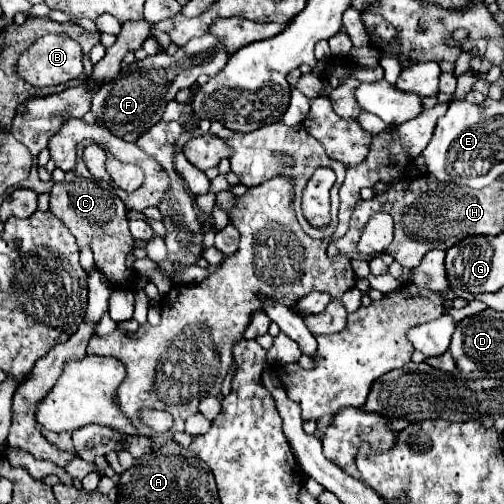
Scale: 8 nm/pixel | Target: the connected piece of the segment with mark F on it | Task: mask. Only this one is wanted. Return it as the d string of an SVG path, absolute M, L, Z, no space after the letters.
M204 34L178 48L172 56L162 52L156 56L146 56L144 60L138 60L134 64L124 64L120 74L104 82L102 90L98 90L92 98L92 114L96 118L96 124L108 128L114 136L126 142L136 142L144 132L148 132L162 120L162 112L168 100L172 100L178 90L194 86L200 74L216 76L226 62L228 52L220 44L220 40L216 40L216 36L212 34Z

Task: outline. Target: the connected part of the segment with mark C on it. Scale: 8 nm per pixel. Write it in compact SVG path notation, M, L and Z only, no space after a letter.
M78 158L76 162L76 168L72 172L68 172L64 176L62 182L54 184L52 186L52 192L50 192L50 210L66 224L66 228L76 236L76 242L78 246L90 246L92 252L94 252L94 260L98 264L98 268L104 272L104 276L112 282L112 284L124 284L126 278L128 278L128 270L126 270L126 256L128 252L134 248L134 238L128 230L128 220L126 220L126 206L124 202L120 200L120 196L112 190L112 186L104 180L94 180L92 174L86 170L82 158Z

